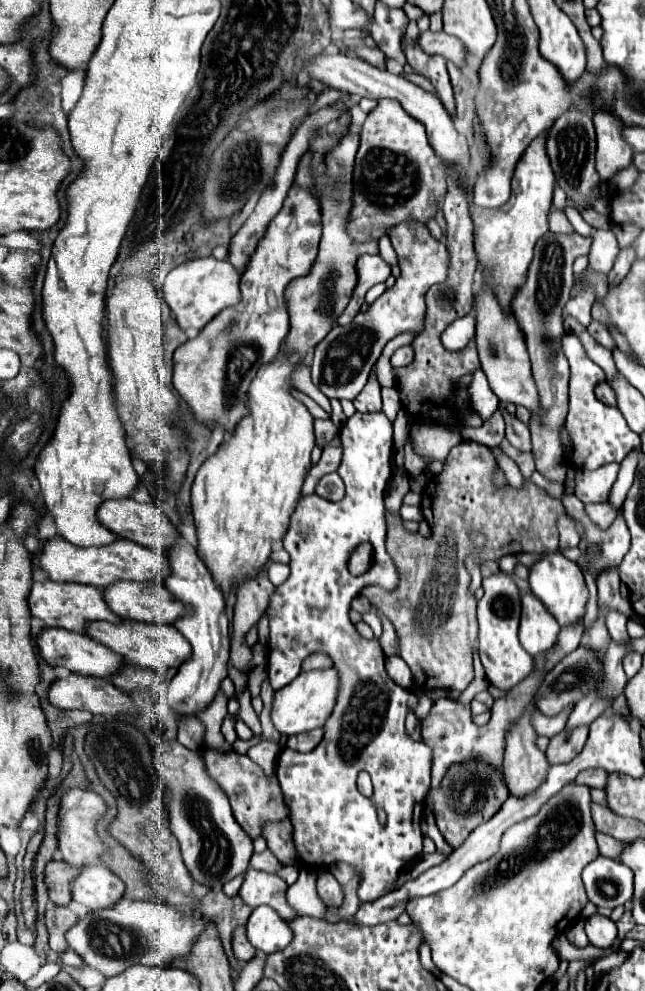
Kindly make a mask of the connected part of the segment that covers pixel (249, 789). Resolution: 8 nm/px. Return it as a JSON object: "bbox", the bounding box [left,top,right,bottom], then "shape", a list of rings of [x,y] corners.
{"bbox":[198,691,290,839],"shape":[[[218,691],[216,699],[212,701],[212,705],[198,715],[198,719],[206,725],[204,745],[198,749],[198,753],[200,753],[200,757],[204,759],[210,777],[212,777],[212,779],[224,789],[224,793],[228,795],[230,805],[232,805],[232,811],[234,811],[234,817],[236,817],[236,821],[240,823],[240,827],[242,827],[252,839],[256,839],[256,837],[262,835],[262,825],[264,825],[264,821],[280,821],[280,819],[286,819],[290,813],[288,813],[288,807],[284,805],[284,795],[282,795],[280,783],[276,781],[276,775],[268,777],[268,775],[264,773],[264,769],[260,769],[248,755],[240,755],[240,753],[236,753],[236,751],[232,749],[232,745],[224,743],[224,737],[222,737],[222,733],[220,733],[220,725],[222,725],[224,717],[228,715],[226,703],[228,703],[228,699]]]}

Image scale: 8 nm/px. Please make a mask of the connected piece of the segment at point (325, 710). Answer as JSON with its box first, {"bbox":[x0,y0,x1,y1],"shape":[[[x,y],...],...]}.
{"bbox":[272,667,340,735],"shape":[[[334,667],[330,669],[314,669],[302,671],[292,683],[276,691],[274,707],[272,707],[272,723],[284,735],[306,733],[318,727],[324,727],[326,719],[332,715],[336,705],[336,693],[340,691],[340,677]]]}

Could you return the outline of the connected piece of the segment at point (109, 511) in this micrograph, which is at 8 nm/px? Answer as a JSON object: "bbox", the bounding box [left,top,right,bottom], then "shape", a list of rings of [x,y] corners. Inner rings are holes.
{"bbox":[98,499,180,553],"shape":[[[116,499],[116,501],[104,501],[98,509],[98,519],[102,525],[106,525],[112,533],[116,533],[122,539],[130,539],[134,543],[152,547],[160,553],[168,553],[168,545],[172,545],[172,541],[176,541],[176,537],[180,537],[176,525],[154,505],[154,503],[136,503],[134,499]],[[154,535],[158,535],[158,539],[152,539]]]}

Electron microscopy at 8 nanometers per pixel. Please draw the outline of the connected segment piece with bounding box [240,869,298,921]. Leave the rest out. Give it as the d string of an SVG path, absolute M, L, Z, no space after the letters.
M248 869L246 881L240 887L240 897L246 905L270 905L282 919L298 917L298 913L286 901L286 881L274 873L264 873L256 869Z

